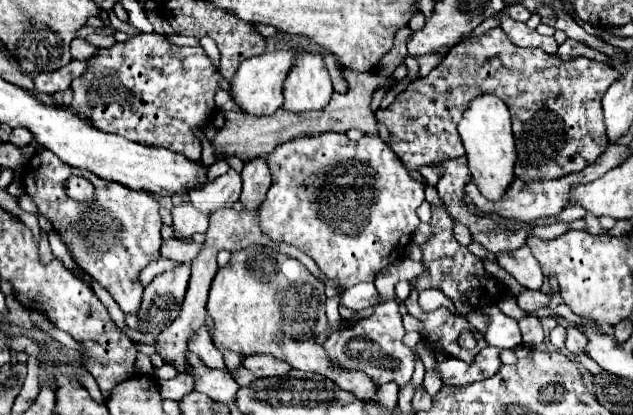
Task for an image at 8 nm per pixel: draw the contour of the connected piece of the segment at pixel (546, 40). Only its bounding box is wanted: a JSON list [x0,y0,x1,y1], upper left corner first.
[498,16,556,54]

